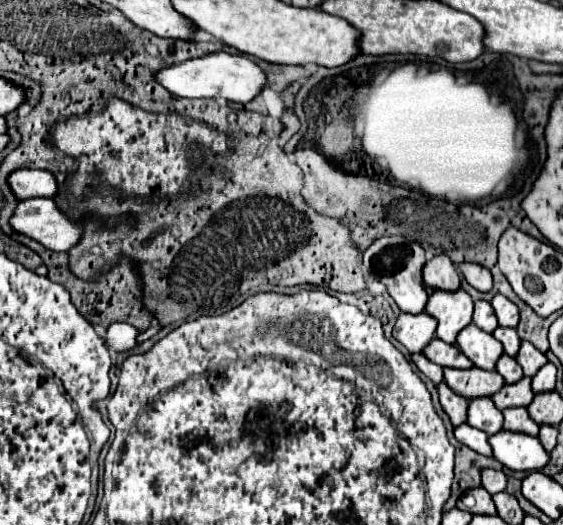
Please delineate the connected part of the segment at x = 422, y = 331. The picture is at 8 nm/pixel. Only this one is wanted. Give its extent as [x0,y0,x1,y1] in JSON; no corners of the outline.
[393,313,437,353]

